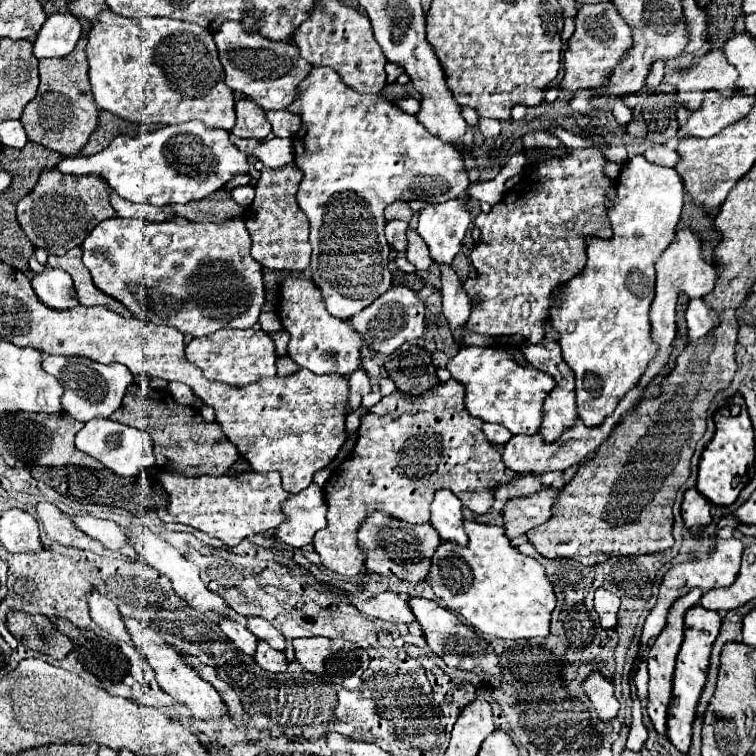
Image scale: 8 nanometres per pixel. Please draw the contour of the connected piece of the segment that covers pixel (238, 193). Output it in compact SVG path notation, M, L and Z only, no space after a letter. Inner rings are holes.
M241 185L241 187L235 187L231 189L231 197L235 203L239 203L241 207L249 207L251 201L253 201L253 187L251 185Z

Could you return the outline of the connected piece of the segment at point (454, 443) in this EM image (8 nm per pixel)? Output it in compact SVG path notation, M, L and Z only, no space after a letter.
M455 379L447 383L435 385L431 391L419 397L409 397L401 391L395 391L383 397L377 405L369 409L369 413L361 419L361 427L357 431L357 445L347 459L343 459L331 473L327 485L323 487L327 495L327 527L315 533L313 545L321 557L321 563L341 575L363 575L367 573L363 565L363 553L357 549L357 529L363 523L367 511L379 509L389 515L395 515L407 523L427 523L429 521L429 505L433 493L441 487L451 489L455 497L461 499L463 507L473 513L487 513L493 505L493 487L509 481L515 473L507 471L501 461L501 453L491 445L483 435L483 421L467 413L463 403L463 385Z

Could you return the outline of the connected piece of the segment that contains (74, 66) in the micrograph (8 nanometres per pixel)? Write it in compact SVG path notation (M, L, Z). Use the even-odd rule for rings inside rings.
M83 37L77 41L77 47L73 49L71 55L61 59L39 59L41 83L35 99L27 103L21 115L21 123L25 127L29 141L39 143L67 157L77 155L97 127L99 109L93 101L91 85L87 79L85 45L87 45L87 39Z

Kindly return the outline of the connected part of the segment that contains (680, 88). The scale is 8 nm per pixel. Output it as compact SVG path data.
M721 49L709 51L707 55L701 57L701 61L677 83L677 103L683 103L683 93L689 91L707 91L707 89L717 89L725 97L735 93L735 81L737 73L735 67L731 67L723 55Z

